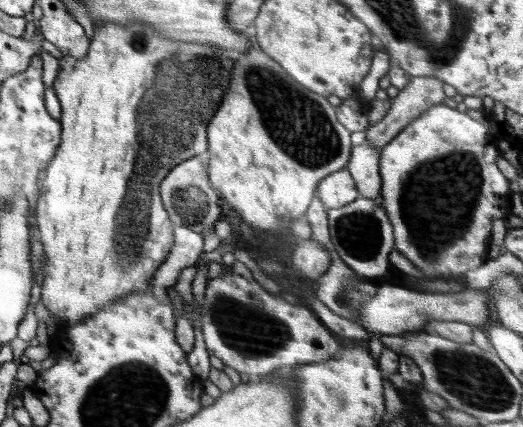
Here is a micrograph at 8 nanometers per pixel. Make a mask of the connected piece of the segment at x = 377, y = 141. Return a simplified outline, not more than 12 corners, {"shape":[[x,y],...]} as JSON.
{"shape":[[410,77],[390,111],[366,133],[382,149],[428,108],[444,102],[444,80]]}

